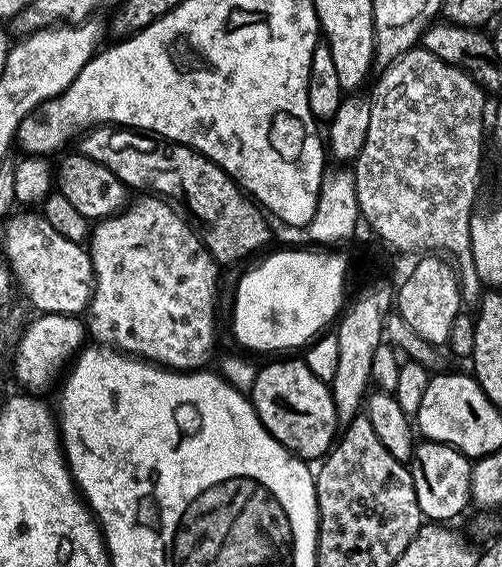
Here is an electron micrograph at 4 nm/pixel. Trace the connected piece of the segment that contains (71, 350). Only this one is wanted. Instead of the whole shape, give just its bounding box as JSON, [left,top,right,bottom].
[16,312,86,394]

